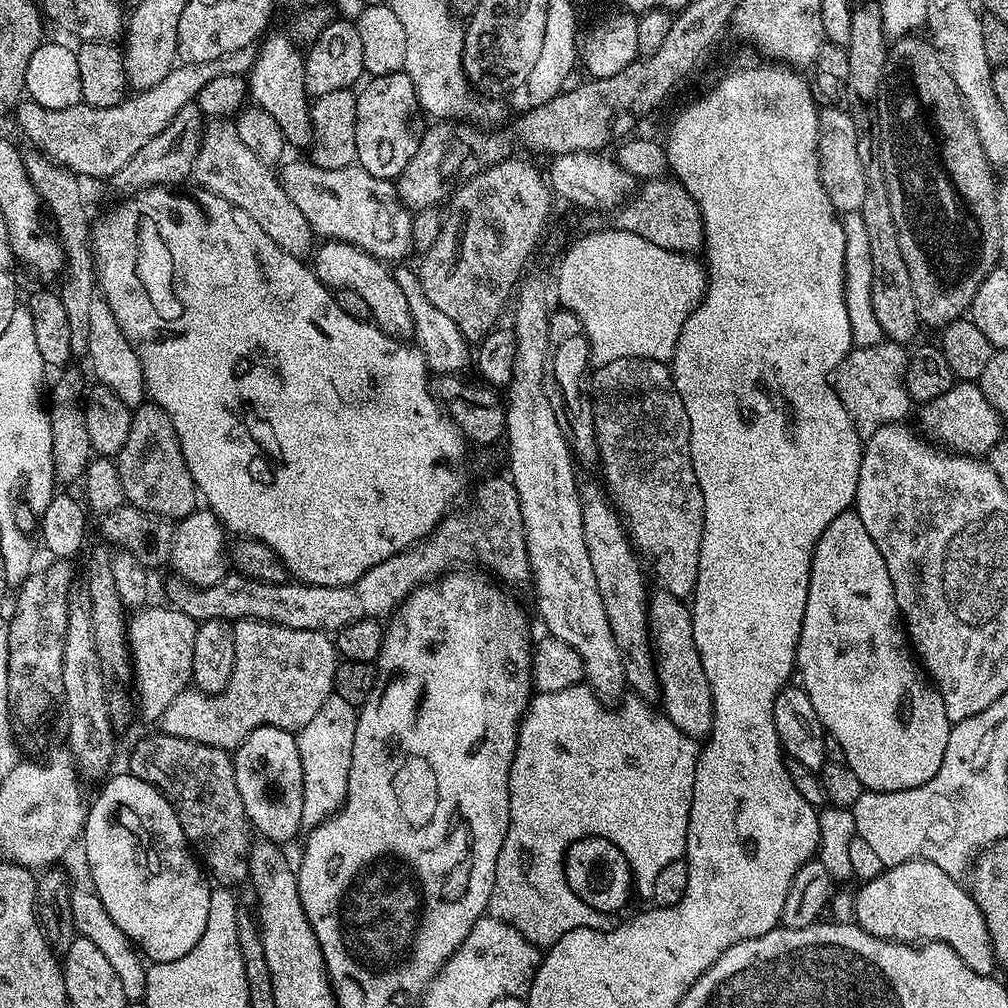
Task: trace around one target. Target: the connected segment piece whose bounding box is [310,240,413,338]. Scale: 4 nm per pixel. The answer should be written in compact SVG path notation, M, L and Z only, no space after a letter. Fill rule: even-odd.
M324 240L315 249L310 260L310 267L318 279L329 288L349 288L362 294L366 298L366 306L370 306L372 320L377 328L380 328L390 337L408 338L413 335L410 310L406 306L406 298L399 288L398 282L394 282L392 268L385 261L377 260L375 256L366 254L358 246L347 244L341 240Z

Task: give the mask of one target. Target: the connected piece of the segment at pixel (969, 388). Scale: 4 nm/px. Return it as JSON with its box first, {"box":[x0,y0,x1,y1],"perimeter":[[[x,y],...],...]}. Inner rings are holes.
{"box":[919,382,1006,457],"perimeter":[[[976,382],[953,383],[952,388],[946,390],[946,394],[938,394],[938,398],[923,405],[919,411],[921,424],[919,427],[925,433],[933,432],[937,436],[935,439],[945,449],[961,456],[987,457],[993,446],[999,444],[1006,436],[1005,421],[988,401],[986,394],[980,389],[979,383]]]}

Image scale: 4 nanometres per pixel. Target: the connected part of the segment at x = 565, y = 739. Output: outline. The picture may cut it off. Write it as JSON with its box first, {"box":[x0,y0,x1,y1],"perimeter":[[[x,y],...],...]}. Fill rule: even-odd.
{"box":[488,683,700,950],"perimeter":[[[578,683],[573,688],[563,688],[557,692],[542,692],[533,695],[520,721],[520,731],[516,734],[516,753],[508,771],[510,822],[506,830],[506,838],[502,842],[502,850],[496,859],[496,873],[488,903],[488,912],[495,920],[501,920],[518,929],[529,942],[541,950],[551,948],[554,942],[558,942],[558,938],[562,938],[562,934],[566,934],[570,930],[589,928],[599,932],[609,932],[618,923],[615,915],[599,912],[586,906],[586,902],[579,900],[574,894],[574,890],[570,890],[564,873],[564,853],[575,840],[580,840],[583,836],[615,836],[617,840],[622,836],[664,836],[664,840],[676,840],[676,852],[681,856],[685,855],[685,851],[680,849],[680,840],[688,843],[688,819],[690,818],[690,806],[694,794],[694,774],[696,773],[696,763],[700,757],[700,748],[693,737],[687,736],[682,730],[678,730],[678,726],[674,726],[667,716],[663,714],[655,716],[648,709],[651,707],[639,696],[628,694],[620,702],[620,709],[617,712],[607,712],[600,705],[603,703],[598,699],[596,693],[583,683]]]}

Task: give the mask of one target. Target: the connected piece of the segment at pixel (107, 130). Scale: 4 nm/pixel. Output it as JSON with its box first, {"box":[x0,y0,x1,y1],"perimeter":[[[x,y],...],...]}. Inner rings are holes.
{"box":[14,47,255,178],"perimeter":[[[253,47],[225,53],[217,60],[205,64],[185,64],[172,69],[158,86],[152,86],[123,99],[120,104],[98,109],[83,102],[63,108],[50,110],[38,106],[30,98],[21,99],[14,109],[16,124],[24,131],[33,149],[39,149],[62,168],[68,168],[77,176],[111,178],[115,172],[122,170],[150,138],[162,134],[170,122],[188,104],[199,97],[202,86],[219,76],[245,75],[252,69],[255,60]]]}

